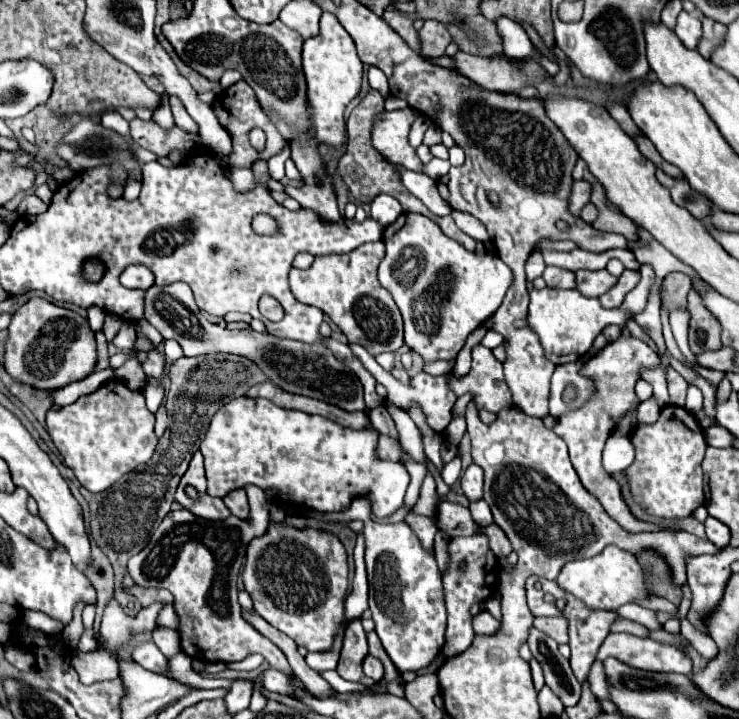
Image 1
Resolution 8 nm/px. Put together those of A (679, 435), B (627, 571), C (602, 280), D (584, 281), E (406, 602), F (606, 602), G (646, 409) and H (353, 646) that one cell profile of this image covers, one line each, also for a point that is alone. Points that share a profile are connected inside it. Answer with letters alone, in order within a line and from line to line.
A
B F
C D
E
G
H

